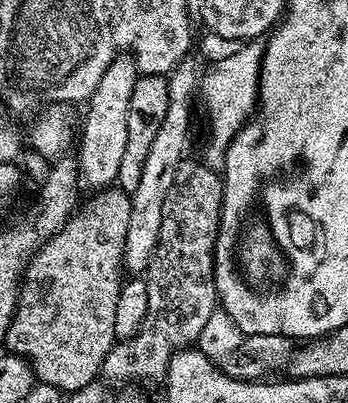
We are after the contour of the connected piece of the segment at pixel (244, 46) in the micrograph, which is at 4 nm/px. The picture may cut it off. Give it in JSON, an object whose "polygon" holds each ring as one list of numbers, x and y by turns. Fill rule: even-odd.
{"polygon":[[258,39,248,40,240,43,237,54,230,55,224,60,214,61,207,73,201,76,201,98,207,103,207,116,211,119,211,141,207,148,216,154,222,154,227,151,231,144,231,139,235,137,243,128,248,120,252,119,253,113,257,108,259,98,259,68,263,64,264,45]]}

